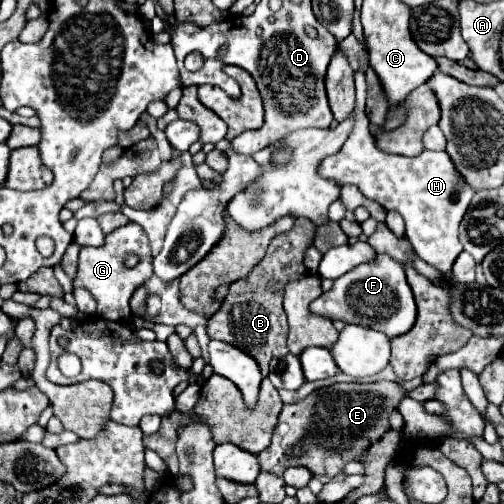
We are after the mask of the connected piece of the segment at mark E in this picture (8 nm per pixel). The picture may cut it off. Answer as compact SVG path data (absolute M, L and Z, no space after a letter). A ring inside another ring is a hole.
M398 382L332 384L308 394L302 402L284 404L272 444L258 454L260 470L282 476L290 466L304 466L314 476L336 476L352 460L360 460L370 444L376 444L390 430L390 414L398 410L408 392Z

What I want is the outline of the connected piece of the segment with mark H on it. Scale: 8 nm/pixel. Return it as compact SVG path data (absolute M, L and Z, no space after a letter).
M356 72L356 124L350 138L344 142L338 154L326 156L318 166L318 174L322 178L332 178L340 186L354 184L360 192L378 202L384 210L396 210L406 222L406 238L410 240L414 252L434 266L440 272L450 272L454 260L462 252L462 244L458 240L458 226L462 216L466 214L470 200L474 196L474 188L458 176L454 162L450 160L446 150L434 152L424 150L418 156L396 156L386 154L376 148L374 138L366 126L368 118L364 114L366 102L366 78L364 72Z

